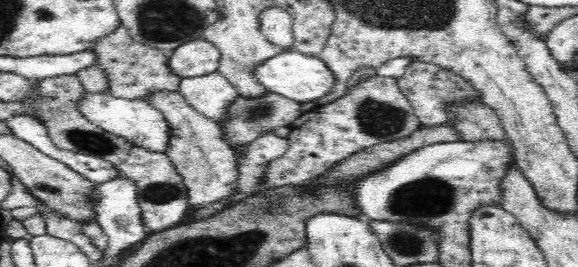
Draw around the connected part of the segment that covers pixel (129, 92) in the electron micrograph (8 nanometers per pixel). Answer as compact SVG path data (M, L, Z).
M122 23L109 35L103 36L92 48L97 54L94 65L106 73L112 95L128 100L142 99L156 91L178 91L181 76L168 68L168 56L157 48L140 48Z

